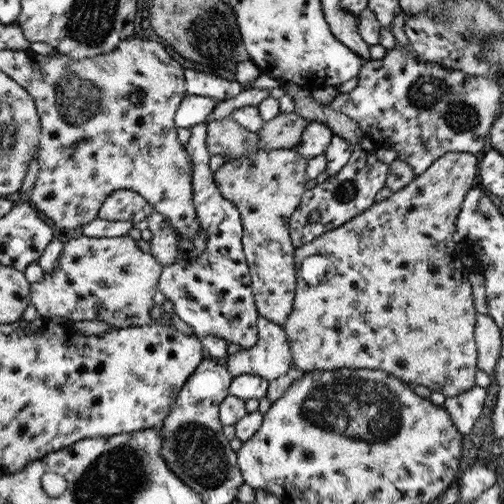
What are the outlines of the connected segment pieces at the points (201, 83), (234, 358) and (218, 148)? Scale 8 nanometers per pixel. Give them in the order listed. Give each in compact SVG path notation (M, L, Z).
M187 68L183 75L186 95L205 96L219 102L234 98L241 92L241 86L235 80L221 80L212 73Z
M259 314L256 318L256 327L258 330L257 342L251 348L239 348L237 353L227 356L222 363L232 377L252 374L267 381L275 380L293 367L285 331L281 325L273 324Z
M229 115L205 124L205 145L210 154L223 154L234 159L258 147L256 133L245 131L237 122L233 122Z

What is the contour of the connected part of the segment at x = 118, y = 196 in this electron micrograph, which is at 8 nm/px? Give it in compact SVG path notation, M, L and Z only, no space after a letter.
M117 190L107 195L97 211L96 218L106 221L129 221L133 226L142 226L153 208L144 198L132 190Z

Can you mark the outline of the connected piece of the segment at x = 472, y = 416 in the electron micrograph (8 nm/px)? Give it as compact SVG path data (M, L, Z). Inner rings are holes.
M478 385L444 400L442 407L450 414L454 427L463 438L471 430L481 412L483 400L485 400L485 389Z

